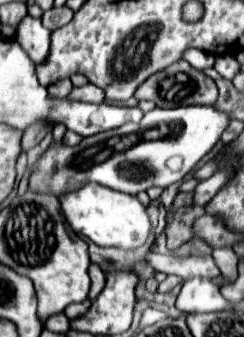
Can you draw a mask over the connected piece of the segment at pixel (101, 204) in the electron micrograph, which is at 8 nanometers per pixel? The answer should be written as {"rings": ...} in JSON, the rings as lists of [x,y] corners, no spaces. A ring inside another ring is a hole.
{"rings":[[[85,184],[79,192],[61,200],[61,208],[67,216],[67,222],[77,234],[87,236],[97,246],[119,248],[119,250],[137,250],[141,248],[151,232],[151,218],[147,208],[139,202],[137,196],[123,194],[99,184]]]}

